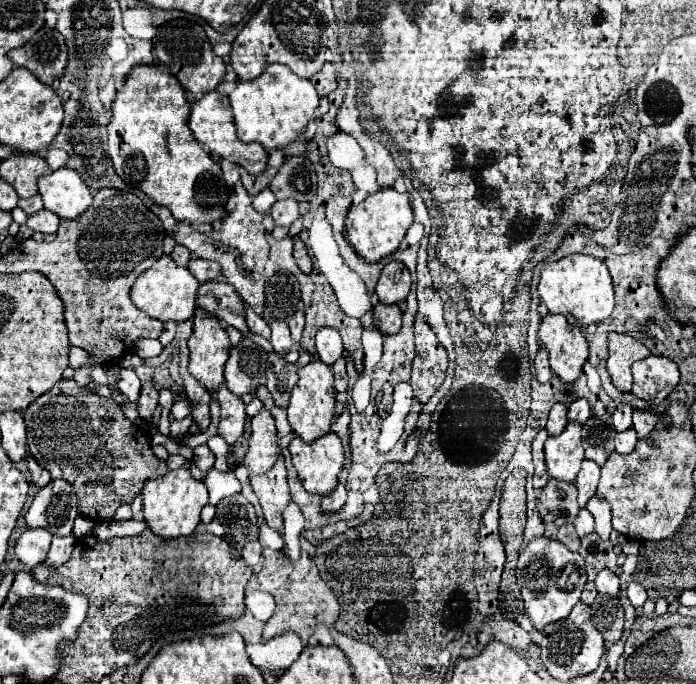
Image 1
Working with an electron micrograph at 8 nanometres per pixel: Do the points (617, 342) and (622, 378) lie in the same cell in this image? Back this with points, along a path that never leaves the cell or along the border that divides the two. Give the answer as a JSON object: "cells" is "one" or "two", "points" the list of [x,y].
{"cells":"one","points":[[620,360]]}

